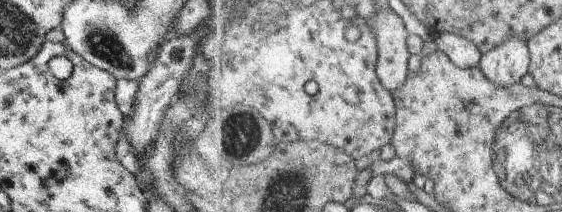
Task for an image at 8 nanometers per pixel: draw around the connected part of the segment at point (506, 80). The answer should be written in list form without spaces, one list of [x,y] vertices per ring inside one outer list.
[[[512,37],[489,53],[482,54],[480,68],[498,86],[509,87],[520,84],[530,73],[531,56],[528,42]]]

